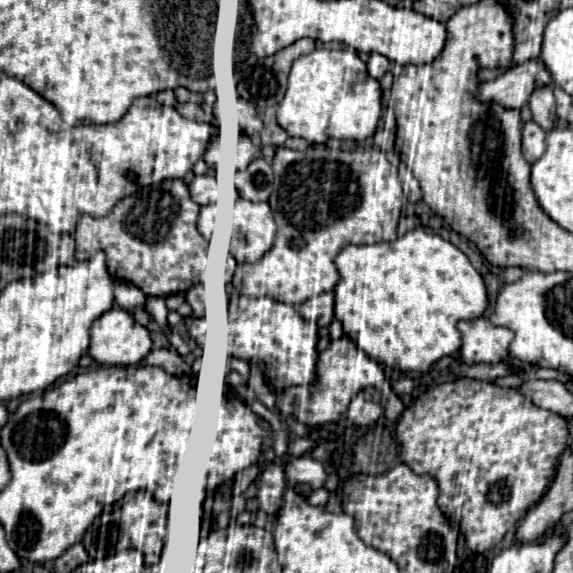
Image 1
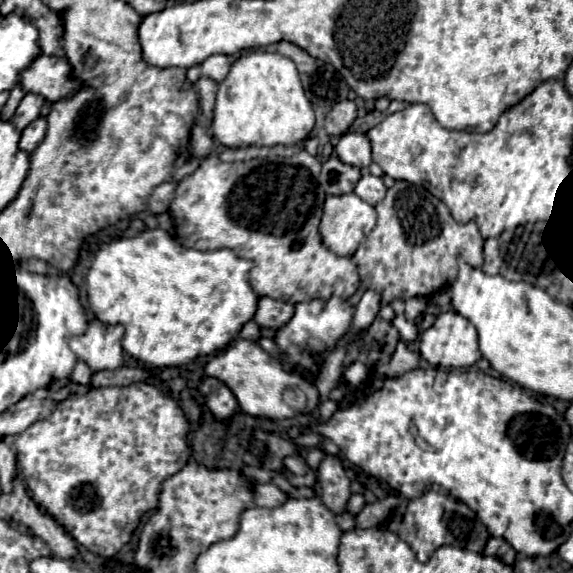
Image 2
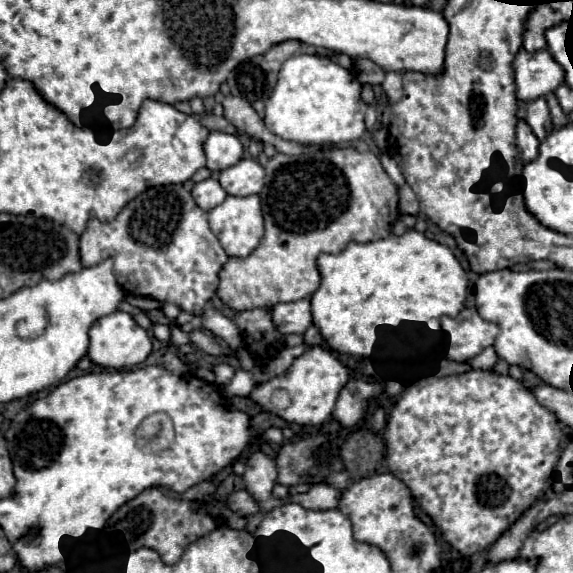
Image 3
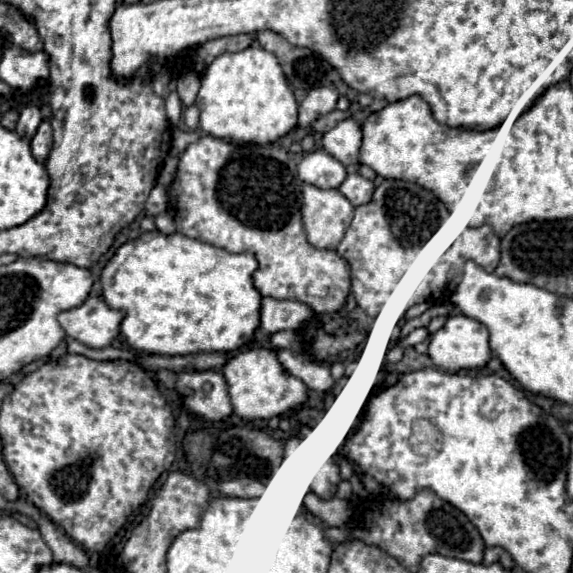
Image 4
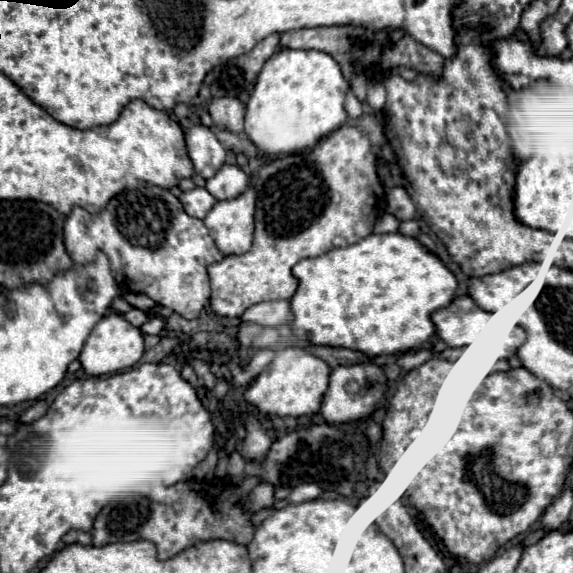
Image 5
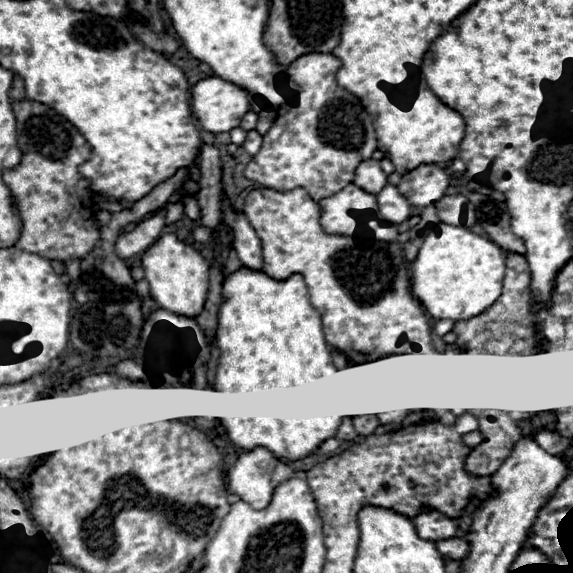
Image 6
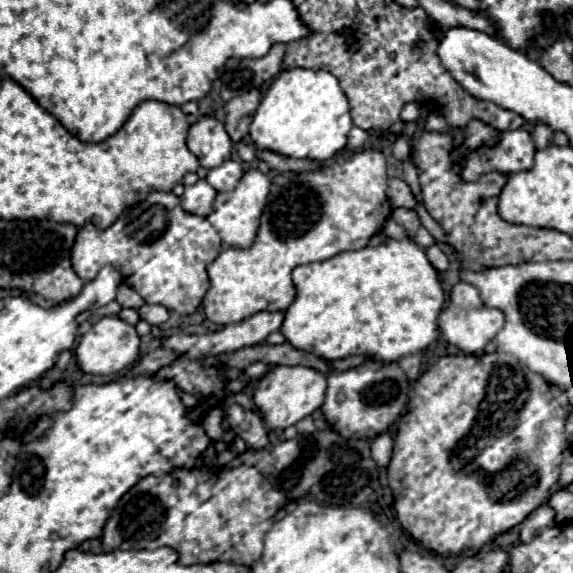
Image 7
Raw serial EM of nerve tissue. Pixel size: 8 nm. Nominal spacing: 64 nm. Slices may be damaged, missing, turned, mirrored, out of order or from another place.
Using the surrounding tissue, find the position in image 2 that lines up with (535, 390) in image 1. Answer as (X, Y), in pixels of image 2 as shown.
(54, 404)

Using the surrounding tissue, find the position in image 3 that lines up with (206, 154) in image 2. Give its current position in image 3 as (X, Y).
(373, 147)

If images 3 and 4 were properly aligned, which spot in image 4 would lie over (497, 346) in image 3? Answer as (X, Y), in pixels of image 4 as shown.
(61, 337)

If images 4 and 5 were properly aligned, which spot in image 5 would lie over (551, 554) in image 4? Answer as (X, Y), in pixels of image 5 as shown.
(22, 536)

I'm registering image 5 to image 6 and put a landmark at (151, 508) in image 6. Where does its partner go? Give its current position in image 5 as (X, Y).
(502, 442)

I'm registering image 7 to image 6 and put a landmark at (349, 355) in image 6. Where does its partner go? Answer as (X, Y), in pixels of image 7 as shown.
(383, 225)

